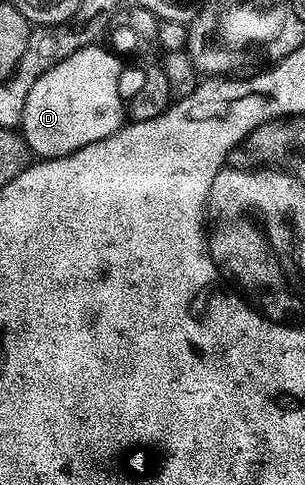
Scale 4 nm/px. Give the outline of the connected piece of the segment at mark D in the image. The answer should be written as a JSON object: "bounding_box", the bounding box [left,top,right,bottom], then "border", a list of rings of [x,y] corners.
{"bounding_box":[19,44,126,159],"border":[[[100,44],[83,46],[74,56],[66,56],[50,72],[38,76],[34,88],[30,88],[30,96],[26,96],[26,104],[22,112],[19,129],[26,144],[37,159],[61,158],[70,156],[70,152],[78,152],[78,148],[86,148],[86,144],[94,144],[98,140],[106,140],[115,130],[120,129],[126,118],[126,102],[120,99],[120,62]]]}

